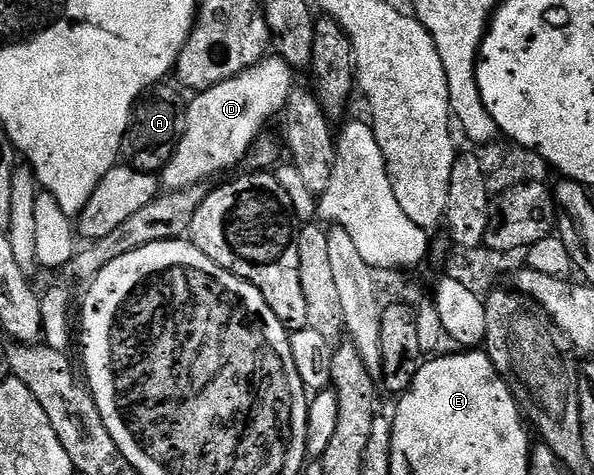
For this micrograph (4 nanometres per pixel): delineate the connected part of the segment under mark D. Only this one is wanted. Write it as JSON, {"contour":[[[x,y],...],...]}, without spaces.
{"contour":[[[268,56],[256,66],[250,66],[247,70],[237,76],[219,82],[216,86],[211,86],[208,90],[198,91],[194,95],[195,99],[187,102],[187,127],[185,136],[181,136],[179,146],[175,150],[174,156],[168,160],[167,165],[161,171],[161,182],[168,191],[188,190],[191,186],[198,186],[206,183],[206,178],[211,178],[214,174],[219,174],[222,170],[227,170],[230,166],[235,166],[246,159],[249,148],[255,143],[255,139],[264,133],[267,121],[274,114],[282,115],[287,109],[287,101],[292,90],[296,89],[296,75],[291,69],[291,65],[284,58],[278,56]]]}

